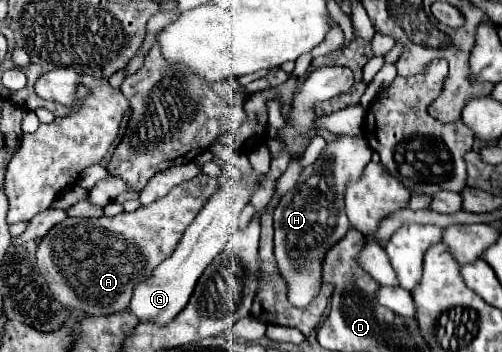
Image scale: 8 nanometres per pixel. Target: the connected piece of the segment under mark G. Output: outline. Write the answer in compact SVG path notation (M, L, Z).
M244 178L244 184L234 184L230 180L222 184L222 188L208 200L208 204L196 216L196 220L186 228L184 238L180 240L176 252L164 264L160 264L144 282L140 282L140 286L134 288L132 302L130 302L132 314L136 314L142 322L166 324L188 304L190 294L198 278L202 276L204 268L216 258L216 254L224 248L224 242L228 240L228 236L238 226L240 210L246 206L246 202L252 196L252 190L248 188L248 184L254 184L254 182Z

